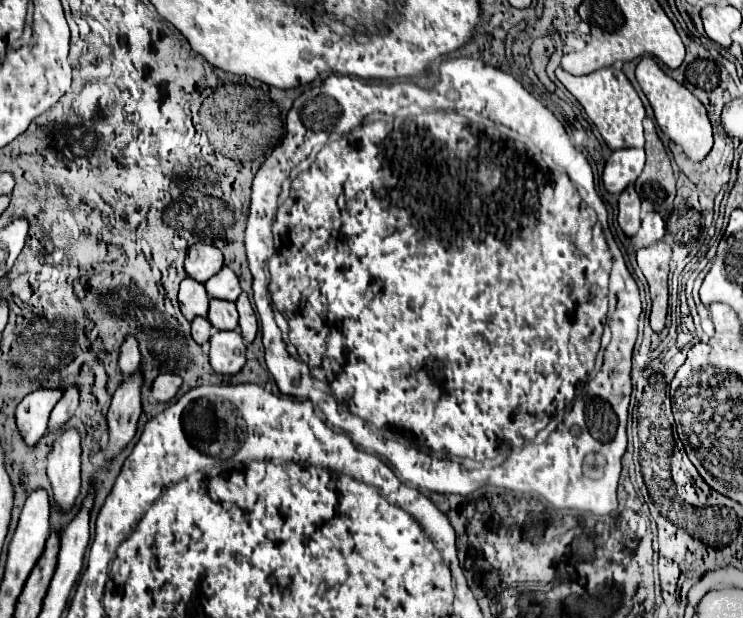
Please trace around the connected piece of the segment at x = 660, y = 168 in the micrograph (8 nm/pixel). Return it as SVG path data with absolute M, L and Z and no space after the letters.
M644 118L646 132L646 166L636 180L636 192L642 200L644 212L658 212L668 218L676 196L676 178L670 166L670 158L662 140L656 134L656 126L650 118Z

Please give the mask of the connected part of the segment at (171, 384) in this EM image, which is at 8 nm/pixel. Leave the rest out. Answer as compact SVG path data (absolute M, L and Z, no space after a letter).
M160 374L154 380L152 396L158 402L168 402L168 400L172 400L176 396L180 386L182 386L182 378L180 376L176 376L176 374Z

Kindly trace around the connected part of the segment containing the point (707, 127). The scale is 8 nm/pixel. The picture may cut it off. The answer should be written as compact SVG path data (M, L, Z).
M642 58L636 66L636 80L642 88L642 92L646 94L656 122L662 128L662 132L676 144L682 146L682 150L686 152L686 156L692 162L700 162L706 158L706 154L712 150L712 124L708 120L708 114L704 110L704 104L690 94L688 88L680 86L674 78L670 78L668 74L662 72L662 68L652 60L652 58Z

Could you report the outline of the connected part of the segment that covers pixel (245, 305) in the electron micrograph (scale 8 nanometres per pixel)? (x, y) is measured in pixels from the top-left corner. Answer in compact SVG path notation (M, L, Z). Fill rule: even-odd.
M242 292L238 296L236 306L238 306L238 314L240 314L240 334L246 342L252 342L256 338L256 332L258 332L258 318L256 318L254 308L250 306L246 292Z

